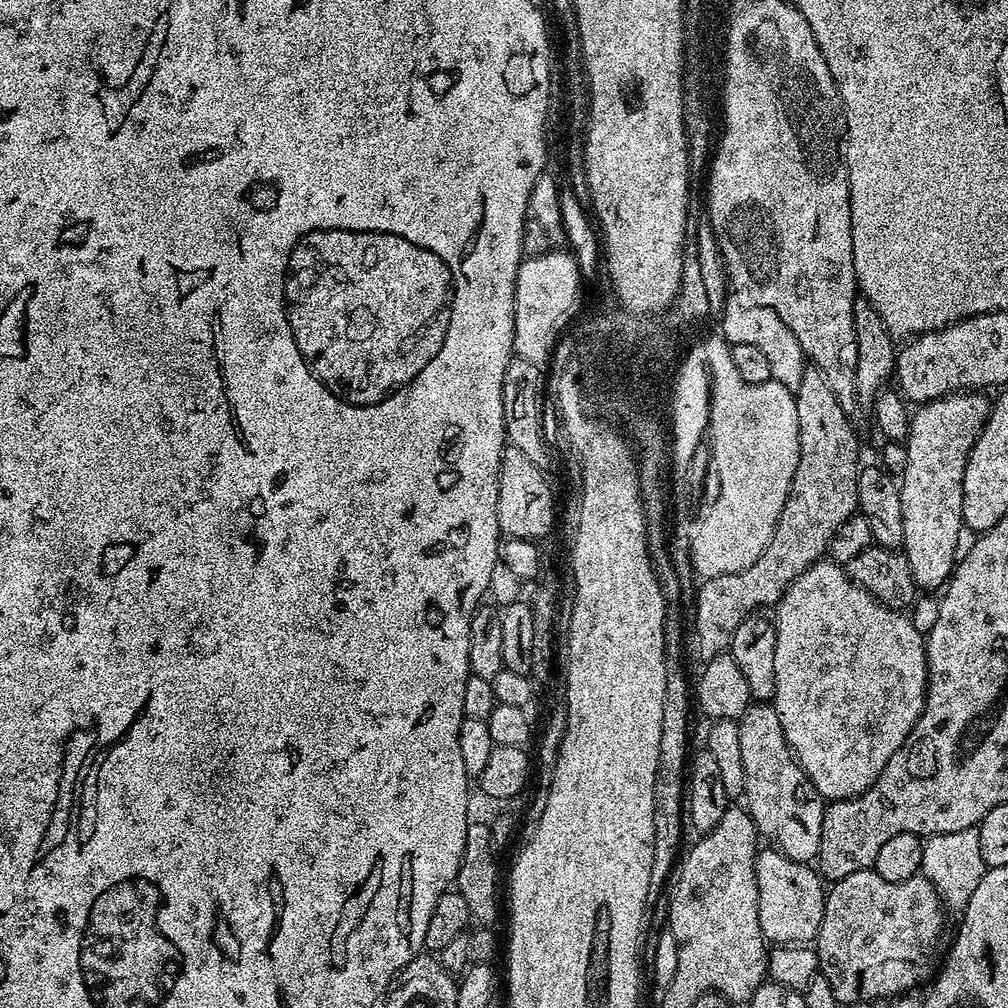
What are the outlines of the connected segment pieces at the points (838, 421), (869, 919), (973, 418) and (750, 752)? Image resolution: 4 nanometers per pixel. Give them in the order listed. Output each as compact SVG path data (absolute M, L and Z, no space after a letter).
M808 366L802 374L802 382L794 389L796 413L798 414L798 454L797 469L790 482L789 494L782 506L781 516L777 520L769 544L764 553L752 566L740 573L722 574L721 577L705 579L696 592L696 656L700 662L713 660L731 645L734 630L747 618L748 613L767 609L767 604L776 606L792 580L798 578L808 567L825 559L832 535L846 522L846 518L857 515L858 478L862 461L860 461L860 444L856 441L856 432L852 429L849 413L838 406L838 398L822 378L818 369Z
M867 868L866 870L858 870L858 874L846 874L846 878L835 881L827 889L824 898L822 926L818 926L814 947L820 963L819 975L824 976L826 982L830 982L830 990L834 990L834 998L837 1005L856 1004L859 1000L881 1000L881 1002L884 1002L889 998L911 993L913 990L916 990L919 984L925 983L924 985L927 985L938 971L938 956L936 960L935 952L936 947L940 944L940 935L944 932L944 911L946 911L945 905L936 893L936 888L922 874L912 876L906 882L886 882L882 878L882 874L878 874L872 868Z
M976 390L952 392L929 404L921 404L911 413L908 425L906 447L906 470L899 481L902 498L902 530L904 531L904 547L902 555L908 559L912 581L917 589L943 589L958 559L955 546L958 543L960 528L964 527L962 518L962 478L964 467L968 461L970 450L988 421L990 400L987 395Z
M753 702L748 705L748 709L740 715L738 721L738 739L742 749L742 770L746 770L742 800L756 824L757 833L763 839L765 836L775 851L794 862L808 864L815 861L820 854L822 818L826 801L818 794L818 790L814 790L810 778L806 778L802 766L788 749L788 743L782 734L782 722L778 722L778 714L771 703Z

